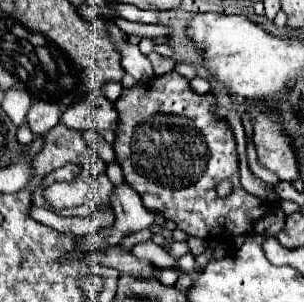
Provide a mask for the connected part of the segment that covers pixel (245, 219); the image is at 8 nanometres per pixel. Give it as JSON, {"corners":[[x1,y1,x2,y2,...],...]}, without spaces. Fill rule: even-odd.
{"corners":[[165,73,153,81,139,83,135,89,125,89,121,97,113,103,119,113,119,127,115,139,117,163,123,169,125,181,141,195,143,205,153,213,163,213,165,219,173,221,189,237,235,237,251,229,251,223,267,213,267,205,247,193,239,183,239,155,231,129,213,115,215,99,213,95,195,95,189,89,189,81,177,73],[221,181,231,181,233,191,227,199,217,197,217,185]]}

